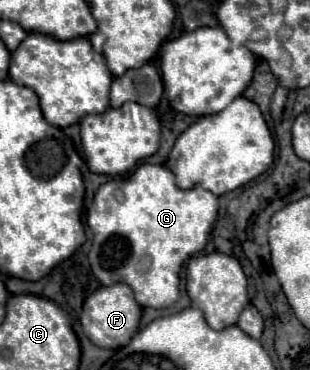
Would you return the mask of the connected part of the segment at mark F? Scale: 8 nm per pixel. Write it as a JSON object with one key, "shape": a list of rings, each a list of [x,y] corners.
{"shape":[[[113,284],[113,286],[101,286],[93,294],[85,298],[83,314],[81,314],[81,326],[87,338],[101,346],[101,348],[121,348],[129,338],[137,332],[141,320],[141,306],[133,298],[133,290],[125,284]]]}

